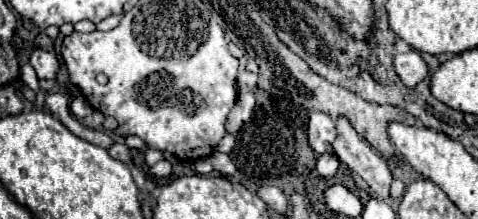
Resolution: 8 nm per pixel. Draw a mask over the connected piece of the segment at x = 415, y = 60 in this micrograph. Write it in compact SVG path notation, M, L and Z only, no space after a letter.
M418 51L396 55L394 69L396 69L398 77L402 79L402 83L410 89L414 89L428 75L428 65L424 63L424 59L420 57Z

